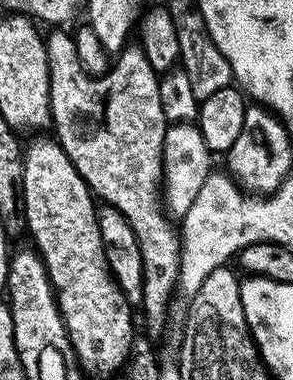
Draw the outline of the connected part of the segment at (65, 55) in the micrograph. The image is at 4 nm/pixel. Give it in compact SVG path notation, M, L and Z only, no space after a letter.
M55 29L51 31L51 35L46 36L47 42L47 66L50 69L50 107L49 116L52 117L53 123L55 125L55 139L58 141L59 145L69 155L70 161L73 163L75 170L81 175L82 179L88 185L88 188L92 194L99 198L100 200L105 199L108 206L115 209L116 212L122 213L123 217L130 223L133 227L134 237L138 241L138 249L141 251L142 259L142 299L140 301L141 308L143 308L143 315L145 321L151 332L159 332L167 317L167 307L165 303L170 299L173 289L176 283L179 283L179 267L180 267L180 257L179 253L182 249L182 240L180 239L178 230L175 230L169 225L168 221L163 217L153 217L157 213L157 187L161 185L162 180L162 162L163 162L163 151L164 151L164 137L167 134L167 126L169 124L167 117L164 115L164 108L161 107L160 99L160 87L159 87L159 75L155 72L155 68L149 63L149 59L145 59L142 48L138 44L131 43L122 50L114 58L115 66L112 67L111 73L107 73L104 77L95 77L99 75L90 75L88 70L83 68L83 64L79 61L79 56L76 51L76 43L74 38L66 30Z

